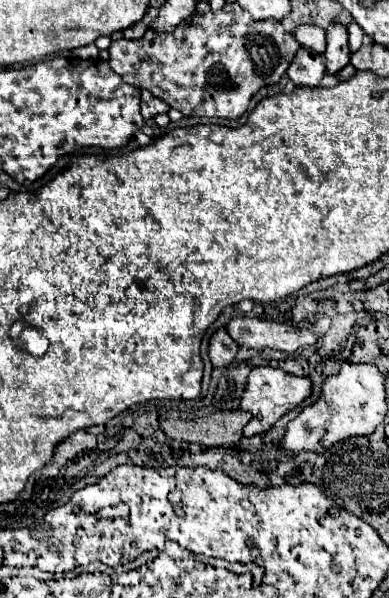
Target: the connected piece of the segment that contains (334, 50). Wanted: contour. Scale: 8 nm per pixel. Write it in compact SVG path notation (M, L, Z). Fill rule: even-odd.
M334 23L326 31L328 47L324 53L326 59L326 73L336 75L340 69L344 69L350 63L350 49L348 49L348 33L346 27Z

